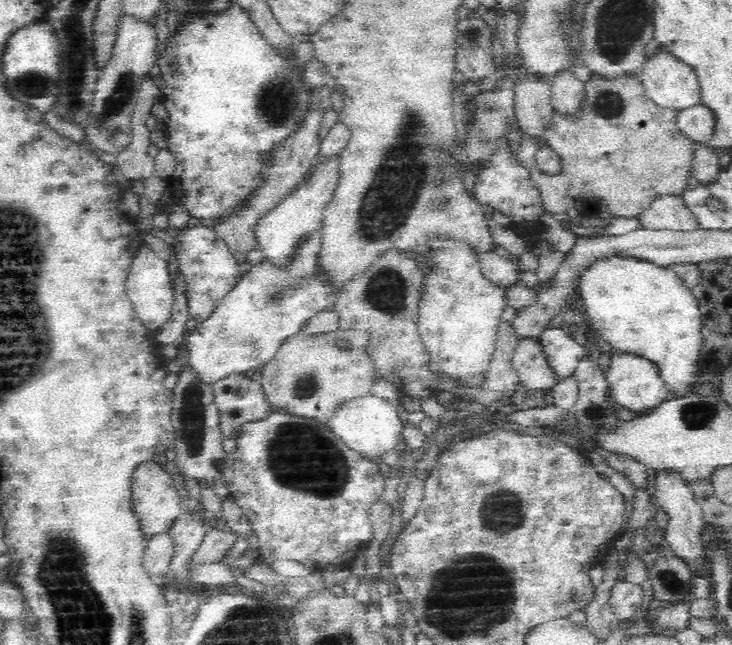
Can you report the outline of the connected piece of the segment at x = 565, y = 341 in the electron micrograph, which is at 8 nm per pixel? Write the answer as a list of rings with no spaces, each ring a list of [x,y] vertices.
[[[548,327],[537,340],[546,355],[547,363],[556,371],[558,380],[574,373],[580,359],[588,354],[580,343],[560,327]]]

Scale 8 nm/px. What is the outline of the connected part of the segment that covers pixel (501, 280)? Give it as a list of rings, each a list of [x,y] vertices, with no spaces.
[[[494,250],[478,253],[478,258],[481,264],[481,274],[489,282],[506,289],[519,282],[520,272],[518,272],[516,260],[500,256]]]

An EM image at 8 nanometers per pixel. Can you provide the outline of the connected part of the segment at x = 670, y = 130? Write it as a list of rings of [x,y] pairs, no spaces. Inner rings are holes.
[[[631,74],[626,77],[605,79],[593,75],[585,82],[586,94],[580,110],[575,117],[555,113],[551,126],[541,138],[532,140],[528,146],[526,136],[520,142],[520,158],[532,160],[530,164],[520,163],[522,170],[528,170],[536,187],[540,189],[542,202],[548,215],[566,214],[568,206],[580,200],[594,208],[598,198],[606,196],[606,212],[616,217],[637,217],[642,211],[660,197],[678,196],[687,189],[686,182],[692,172],[694,154],[701,144],[687,138],[677,127],[677,110],[658,106],[645,94],[642,81]],[[547,145],[561,158],[561,170],[556,175],[538,172],[534,168],[534,154]]]

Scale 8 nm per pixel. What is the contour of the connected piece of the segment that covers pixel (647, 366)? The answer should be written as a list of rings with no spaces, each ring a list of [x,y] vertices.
[[[615,352],[605,373],[609,401],[616,402],[625,410],[640,412],[658,406],[670,396],[664,381],[659,378],[656,366],[646,358],[629,353]]]

